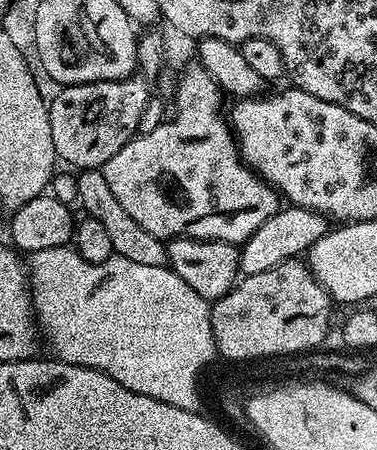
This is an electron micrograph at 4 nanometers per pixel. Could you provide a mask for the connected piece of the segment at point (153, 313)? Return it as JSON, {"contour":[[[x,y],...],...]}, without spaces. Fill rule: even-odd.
{"contour":[[[68,246],[68,247],[66,247],[66,248],[50,248],[50,249],[49,249],[49,250],[41,250],[41,251],[40,251],[40,252],[33,252],[33,253],[30,253],[30,256],[29,256],[29,287],[30,287],[30,290],[31,290],[31,303],[32,303],[32,304],[34,304],[34,305],[35,305],[35,314],[36,314],[36,317],[37,317],[37,324],[38,324],[38,327],[39,327],[39,328],[40,328],[40,329],[41,329],[41,336],[42,336],[42,339],[43,339],[43,340],[44,340],[44,341],[45,341],[45,344],[46,344],[46,340],[45,340],[45,339],[47,339],[47,344],[48,344],[48,346],[49,346],[49,347],[51,347],[51,348],[52,348],[52,350],[53,350],[53,351],[55,351],[55,352],[52,352],[52,353],[54,353],[54,355],[55,355],[55,356],[56,356],[56,357],[58,357],[58,359],[60,359],[60,360],[63,360],[63,361],[65,361],[65,362],[66,362],[66,364],[76,364],[76,365],[77,365],[77,366],[85,366],[85,367],[86,367],[86,368],[92,368],[92,369],[93,369],[93,370],[101,370],[101,371],[102,371],[102,372],[104,372],[104,373],[105,373],[105,374],[109,374],[109,378],[113,378],[113,382],[121,382],[121,386],[125,386],[125,390],[133,390],[133,391],[134,391],[134,392],[136,392],[136,393],[137,393],[137,394],[145,394],[145,395],[146,395],[146,396],[148,396],[148,397],[149,397],[149,398],[157,398],[157,402],[169,402],[169,406],[177,406],[177,407],[178,407],[178,408],[180,408],[180,409],[181,409],[181,410],[189,410],[189,411],[190,411],[190,412],[194,412],[194,411],[196,411],[196,409],[198,409],[198,408],[199,408],[199,407],[200,407],[200,406],[199,406],[199,405],[198,405],[198,404],[199,404],[199,375],[201,375],[201,374],[202,374],[202,372],[203,372],[203,367],[205,367],[205,366],[206,366],[206,364],[207,364],[207,363],[209,363],[209,362],[210,362],[210,360],[211,360],[211,359],[213,359],[213,358],[214,358],[214,359],[216,359],[216,356],[217,356],[217,353],[216,353],[216,350],[215,350],[215,339],[214,339],[214,338],[213,338],[213,326],[212,326],[212,325],[211,325],[211,304],[210,304],[210,303],[209,303],[209,302],[208,302],[208,300],[206,300],[206,299],[205,299],[205,298],[201,298],[201,294],[197,294],[197,290],[193,290],[193,286],[188,286],[188,284],[186,284],[186,282],[185,282],[185,281],[183,281],[183,280],[182,280],[182,278],[180,278],[180,277],[179,277],[179,275],[178,275],[178,274],[176,274],[176,273],[175,273],[175,271],[173,271],[173,269],[172,269],[172,268],[170,268],[170,266],[168,266],[168,267],[166,267],[166,268],[162,268],[162,267],[161,267],[161,266],[141,266],[141,265],[139,265],[139,264],[138,264],[138,263],[137,263],[137,262],[129,262],[129,258],[121,258],[121,257],[120,257],[120,256],[117,256],[117,255],[113,255],[113,256],[110,256],[110,258],[109,258],[109,259],[107,259],[107,260],[106,260],[106,261],[105,261],[105,262],[101,262],[101,263],[100,263],[100,264],[94,264],[94,263],[93,263],[93,262],[85,262],[85,258],[81,258],[81,254],[80,254],[80,253],[79,253],[79,252],[76,252],[76,251],[75,251],[75,249],[74,249],[74,247],[71,247],[71,246]]]}

